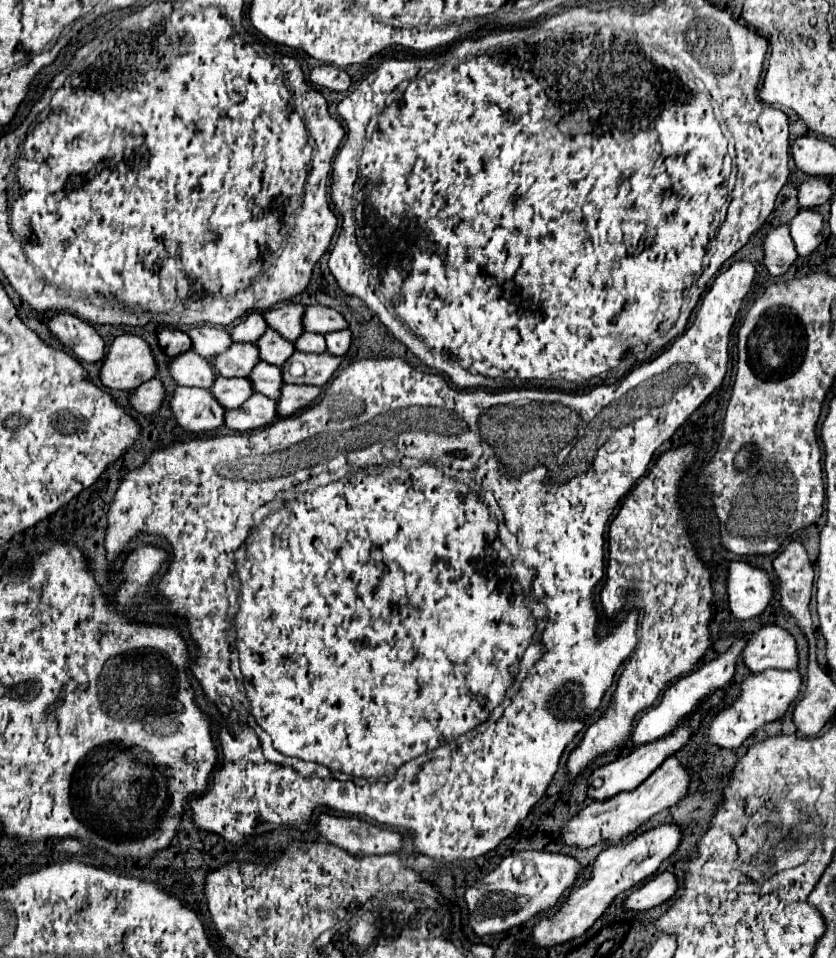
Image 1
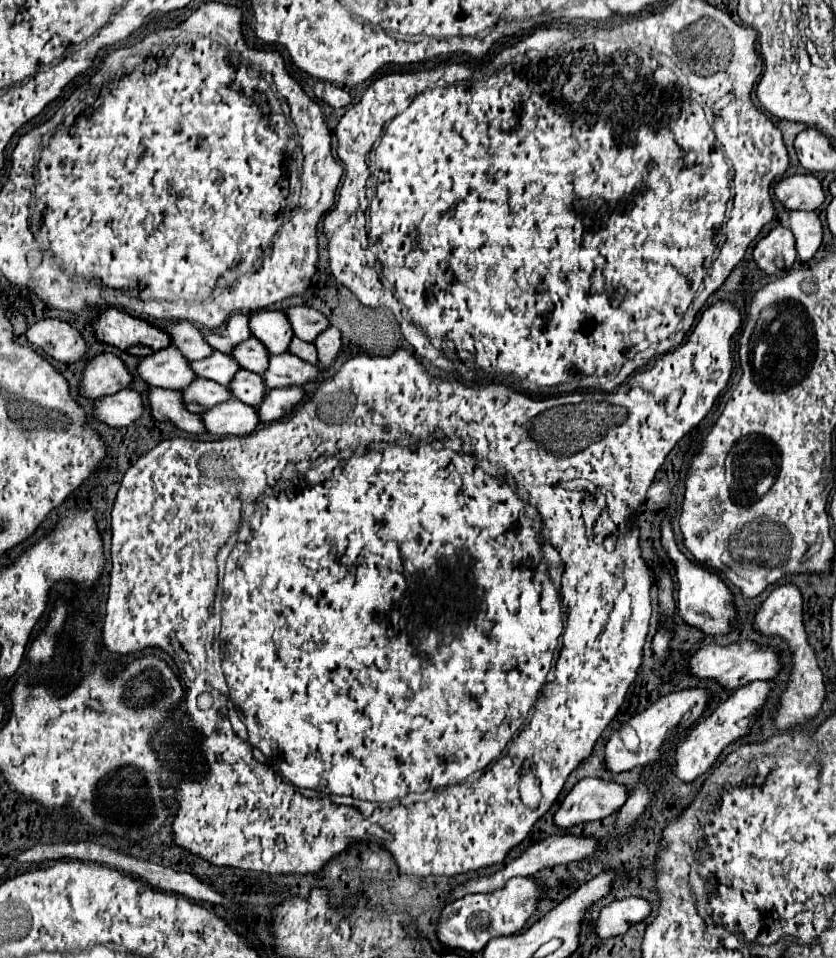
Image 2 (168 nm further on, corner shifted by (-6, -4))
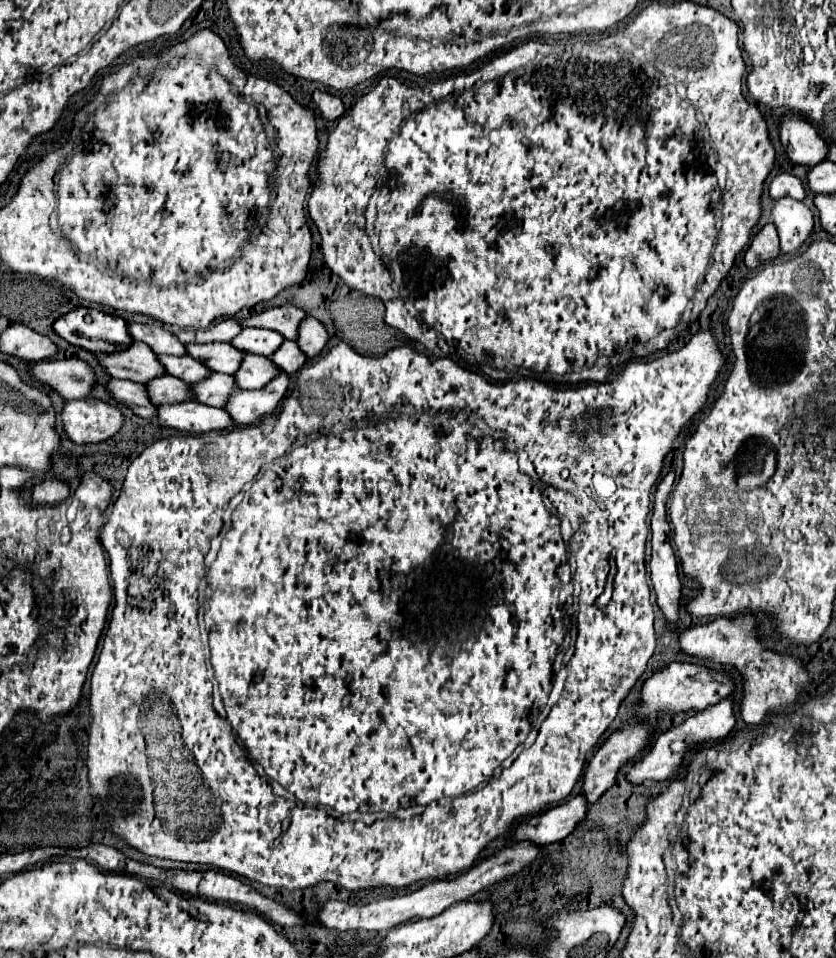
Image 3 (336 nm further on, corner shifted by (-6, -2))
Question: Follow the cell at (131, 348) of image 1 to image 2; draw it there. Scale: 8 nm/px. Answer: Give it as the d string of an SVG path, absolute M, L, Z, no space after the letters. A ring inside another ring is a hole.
M108 352L92 358L84 370L80 394L86 398L100 398L116 394L124 388L130 388L134 374L126 368L120 356Z

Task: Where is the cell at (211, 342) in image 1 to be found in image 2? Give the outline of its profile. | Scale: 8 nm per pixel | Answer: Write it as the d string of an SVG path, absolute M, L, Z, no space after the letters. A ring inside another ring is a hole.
M178 322L178 324L170 324L164 328L170 338L172 344L190 360L202 360L206 356L210 356L214 352L214 348L210 348L210 344L206 344L206 338L202 336L202 332L190 324L190 322Z

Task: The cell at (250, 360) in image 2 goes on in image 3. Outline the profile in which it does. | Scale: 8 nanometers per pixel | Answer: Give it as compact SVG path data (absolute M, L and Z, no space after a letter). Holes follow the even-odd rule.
M212 342L212 344L184 344L186 354L202 362L212 372L234 374L244 358L244 352L236 350L226 342Z

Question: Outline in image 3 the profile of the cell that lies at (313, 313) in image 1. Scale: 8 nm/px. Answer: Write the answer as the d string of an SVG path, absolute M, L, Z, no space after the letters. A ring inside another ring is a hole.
M278 306L278 308L268 308L260 314L254 314L246 320L238 320L242 328L266 328L274 330L286 340L296 340L298 336L298 324L302 322L306 314L296 308L296 306Z

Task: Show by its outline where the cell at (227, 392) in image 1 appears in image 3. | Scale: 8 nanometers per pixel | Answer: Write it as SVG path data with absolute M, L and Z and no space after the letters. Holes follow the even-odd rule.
M162 374L162 378L152 378L146 384L146 392L150 402L156 402L156 404L176 404L192 398L190 386L170 374Z

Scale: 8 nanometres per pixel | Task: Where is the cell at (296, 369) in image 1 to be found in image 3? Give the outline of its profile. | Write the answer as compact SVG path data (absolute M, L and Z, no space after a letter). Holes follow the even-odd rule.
M246 354L246 358L242 358L242 366L234 376L234 382L238 382L240 390L256 390L266 386L266 382L270 382L270 378L274 378L276 374L280 372L270 358Z

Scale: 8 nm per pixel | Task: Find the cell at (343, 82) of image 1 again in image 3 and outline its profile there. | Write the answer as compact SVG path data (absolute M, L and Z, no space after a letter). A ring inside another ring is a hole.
M314 90L312 102L316 104L316 108L318 108L318 112L320 112L320 116L324 120L338 120L344 114L342 100L336 98L336 96L330 96L330 94L322 92L322 90Z

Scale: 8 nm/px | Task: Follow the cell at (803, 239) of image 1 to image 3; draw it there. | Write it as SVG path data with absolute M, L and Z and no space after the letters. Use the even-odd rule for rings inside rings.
M780 198L772 208L772 224L778 230L780 252L796 252L814 226L812 210L794 198Z

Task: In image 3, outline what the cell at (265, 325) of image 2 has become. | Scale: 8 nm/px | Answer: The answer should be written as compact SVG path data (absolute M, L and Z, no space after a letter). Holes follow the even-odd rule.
M244 328L240 334L236 334L230 344L236 350L242 350L246 354L260 354L260 356L272 356L274 350L280 346L284 338L274 334L272 330L262 328Z

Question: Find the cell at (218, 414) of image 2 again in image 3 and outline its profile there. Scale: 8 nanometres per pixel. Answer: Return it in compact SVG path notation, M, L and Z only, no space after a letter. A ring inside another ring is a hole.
M196 400L180 404L162 404L156 408L154 424L162 428L174 428L188 434L204 434L214 430L226 430L234 422L224 408L204 406Z

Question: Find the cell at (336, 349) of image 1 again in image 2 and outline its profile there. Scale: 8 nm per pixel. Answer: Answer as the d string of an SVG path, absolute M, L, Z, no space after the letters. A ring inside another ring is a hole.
M330 326L326 332L322 332L316 340L314 340L316 348L318 348L318 358L322 366L332 366L342 350L342 332L334 326Z

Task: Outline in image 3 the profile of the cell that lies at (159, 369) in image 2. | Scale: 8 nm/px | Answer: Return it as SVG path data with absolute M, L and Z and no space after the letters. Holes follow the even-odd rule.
M134 342L118 354L96 354L96 358L110 378L126 378L144 384L164 374L164 366L144 342Z

